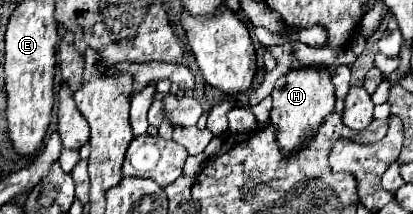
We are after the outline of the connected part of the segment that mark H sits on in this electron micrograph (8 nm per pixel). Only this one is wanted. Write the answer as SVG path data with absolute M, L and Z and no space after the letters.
M294 68L276 80L272 98L274 108L270 112L270 122L278 128L278 144L286 152L294 154L306 144L306 140L314 136L322 118L334 112L336 96L332 74L326 68Z

